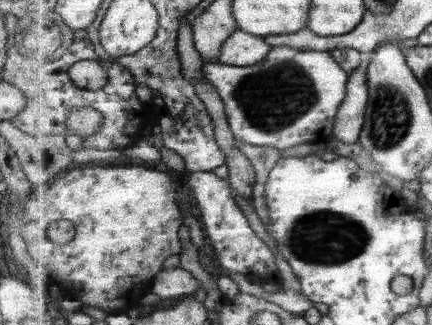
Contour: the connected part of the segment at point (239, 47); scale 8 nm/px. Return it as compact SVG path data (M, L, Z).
M238 30L235 34L231 35L231 38L224 44L218 60L209 60L214 63L227 63L231 66L253 66L263 62L268 57L268 54L272 51L272 46L265 42L264 37L258 37L254 34Z

